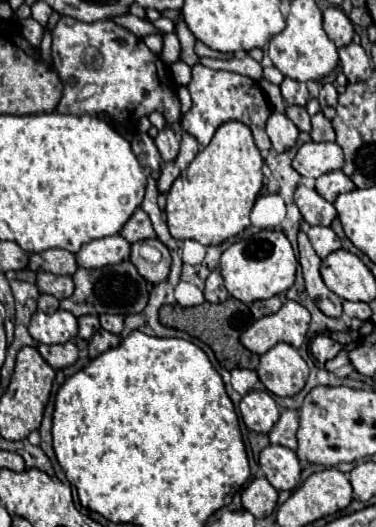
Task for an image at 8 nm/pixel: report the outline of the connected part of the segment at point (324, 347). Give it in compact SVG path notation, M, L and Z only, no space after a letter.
M318 335L318 337L314 337L312 343L310 343L310 349L312 349L314 357L316 357L320 363L326 363L328 359L336 357L336 353L340 351L340 347L342 347L340 343L332 341L332 339L326 337L326 335Z

